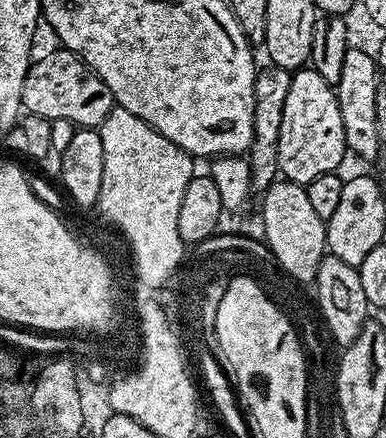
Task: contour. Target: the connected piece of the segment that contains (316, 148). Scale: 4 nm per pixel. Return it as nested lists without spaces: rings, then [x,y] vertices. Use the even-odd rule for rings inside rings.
[[[310,66],[292,71],[289,94],[285,98],[285,114],[281,118],[279,170],[282,179],[305,186],[313,182],[313,178],[321,178],[321,174],[339,172],[339,163],[347,155],[345,126],[341,122],[334,87]]]

